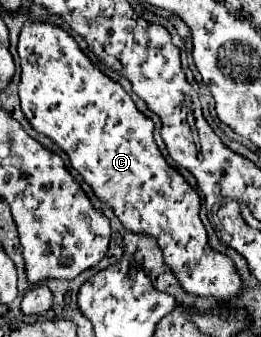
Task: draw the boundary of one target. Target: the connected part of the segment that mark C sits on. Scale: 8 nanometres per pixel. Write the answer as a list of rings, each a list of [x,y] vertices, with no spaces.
[[[28,21],[20,33],[18,43],[22,81],[18,85],[22,113],[34,127],[34,131],[52,139],[68,157],[72,167],[84,177],[84,181],[92,187],[96,197],[114,211],[126,231],[152,235],[156,243],[160,243],[166,265],[170,265],[184,287],[184,291],[198,297],[212,297],[216,303],[226,305],[234,297],[244,291],[244,281],[236,273],[234,263],[228,255],[212,249],[208,245],[206,229],[198,217],[200,213],[200,197],[186,183],[186,179],[166,163],[156,141],[154,141],[154,123],[144,117],[132,97],[122,89],[120,83],[106,77],[90,59],[80,51],[78,43],[54,23]]]

